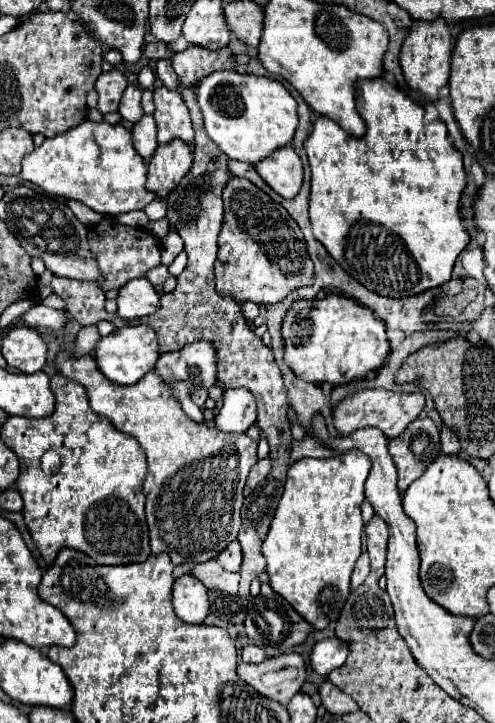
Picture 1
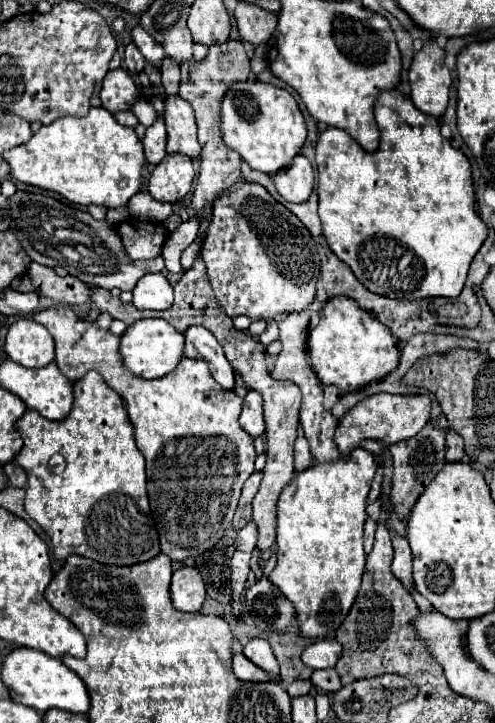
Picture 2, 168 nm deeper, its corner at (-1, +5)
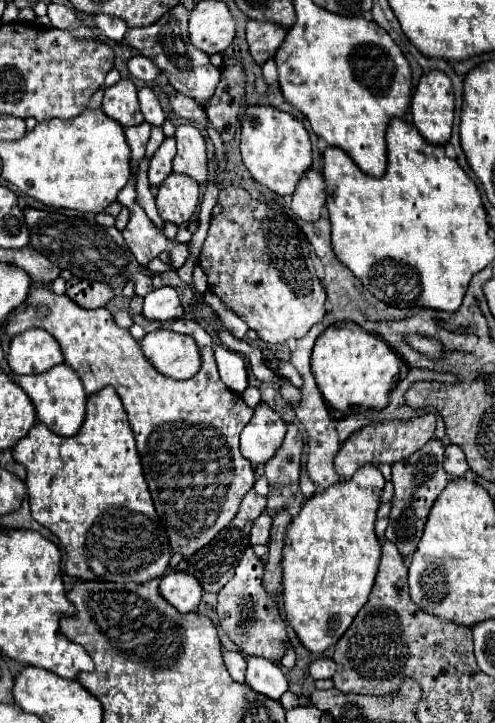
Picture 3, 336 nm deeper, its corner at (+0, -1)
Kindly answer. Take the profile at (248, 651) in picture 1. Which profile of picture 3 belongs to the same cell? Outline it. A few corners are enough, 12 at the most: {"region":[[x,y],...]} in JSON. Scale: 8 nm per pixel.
{"region":[[247,655],[247,685],[279,699],[287,677],[273,661]]}

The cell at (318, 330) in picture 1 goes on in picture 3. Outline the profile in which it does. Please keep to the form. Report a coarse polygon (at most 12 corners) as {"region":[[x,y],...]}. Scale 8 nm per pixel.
{"region":[[357,323],[329,325],[311,369],[345,415],[385,407],[397,353]]}

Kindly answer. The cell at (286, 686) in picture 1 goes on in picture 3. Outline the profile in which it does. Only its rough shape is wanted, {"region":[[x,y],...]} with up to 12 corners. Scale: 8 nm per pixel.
{"region":[[223,653],[231,677],[245,683],[245,657],[241,653]]}

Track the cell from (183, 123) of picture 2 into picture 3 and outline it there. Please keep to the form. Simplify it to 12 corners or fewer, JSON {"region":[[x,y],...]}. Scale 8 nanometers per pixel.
{"region":[[195,125],[175,131],[173,171],[207,181],[207,151]]}

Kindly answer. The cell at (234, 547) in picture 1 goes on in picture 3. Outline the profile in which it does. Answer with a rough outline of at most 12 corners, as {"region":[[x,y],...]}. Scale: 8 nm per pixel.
{"region":[[259,515],[251,527],[249,543],[269,543],[271,517]]}

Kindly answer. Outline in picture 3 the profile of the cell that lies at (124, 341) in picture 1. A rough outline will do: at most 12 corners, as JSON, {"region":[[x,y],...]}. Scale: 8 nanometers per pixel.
{"region":[[157,329],[139,345],[165,377],[199,371],[199,347],[189,335]]}

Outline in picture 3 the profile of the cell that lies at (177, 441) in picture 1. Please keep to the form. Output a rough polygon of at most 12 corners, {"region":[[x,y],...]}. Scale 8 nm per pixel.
{"region":[[33,287],[7,319],[117,391],[171,553],[235,517],[253,409],[213,351],[161,377],[107,309]]}

